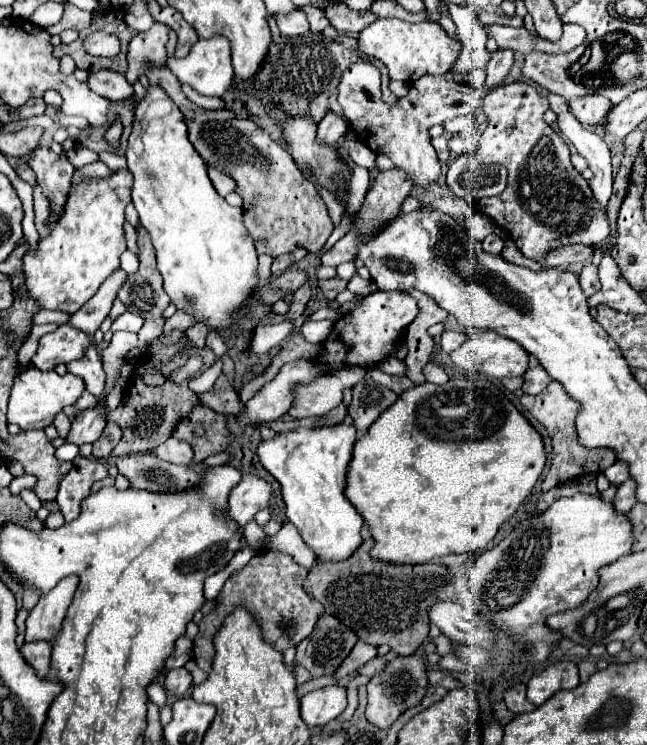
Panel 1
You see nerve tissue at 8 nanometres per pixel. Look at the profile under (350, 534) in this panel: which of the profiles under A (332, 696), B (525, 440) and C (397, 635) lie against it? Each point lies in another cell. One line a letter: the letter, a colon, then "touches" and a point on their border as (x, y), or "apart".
A: apart
B: touches (345, 484)
C: touches (339, 559)

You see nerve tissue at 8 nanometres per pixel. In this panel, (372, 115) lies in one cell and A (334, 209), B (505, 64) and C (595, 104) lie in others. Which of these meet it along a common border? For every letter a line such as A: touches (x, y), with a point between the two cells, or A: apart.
A: apart
B: touches (485, 77)
C: apart

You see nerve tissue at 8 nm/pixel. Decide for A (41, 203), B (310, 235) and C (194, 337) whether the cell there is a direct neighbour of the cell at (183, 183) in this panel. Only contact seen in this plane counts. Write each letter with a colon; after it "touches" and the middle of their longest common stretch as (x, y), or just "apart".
A: apart
B: touches (183, 119)
C: touches (203, 325)

